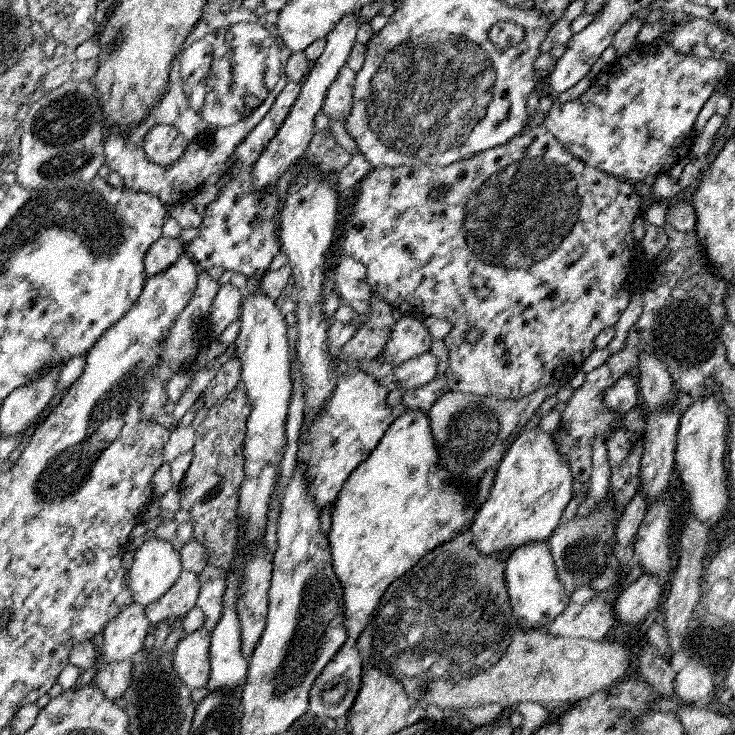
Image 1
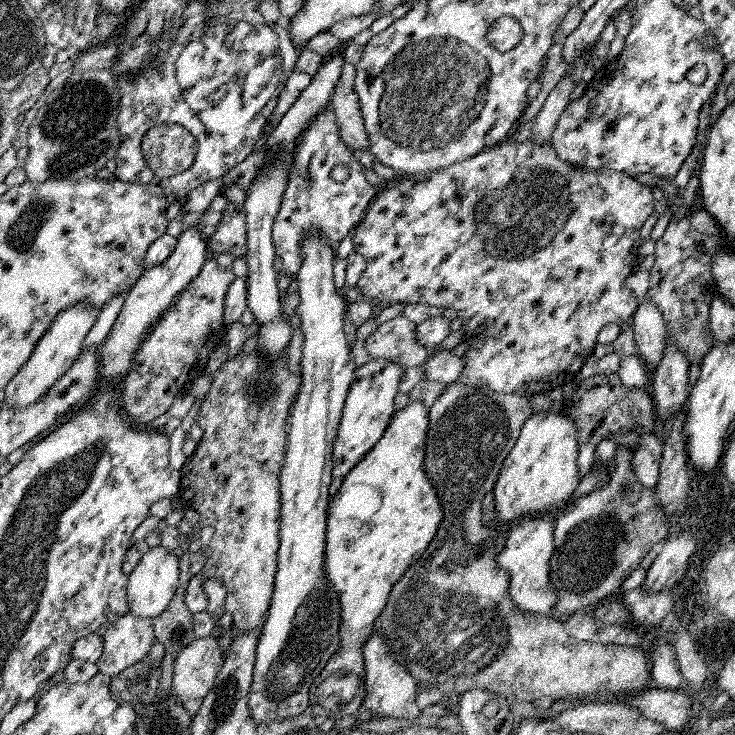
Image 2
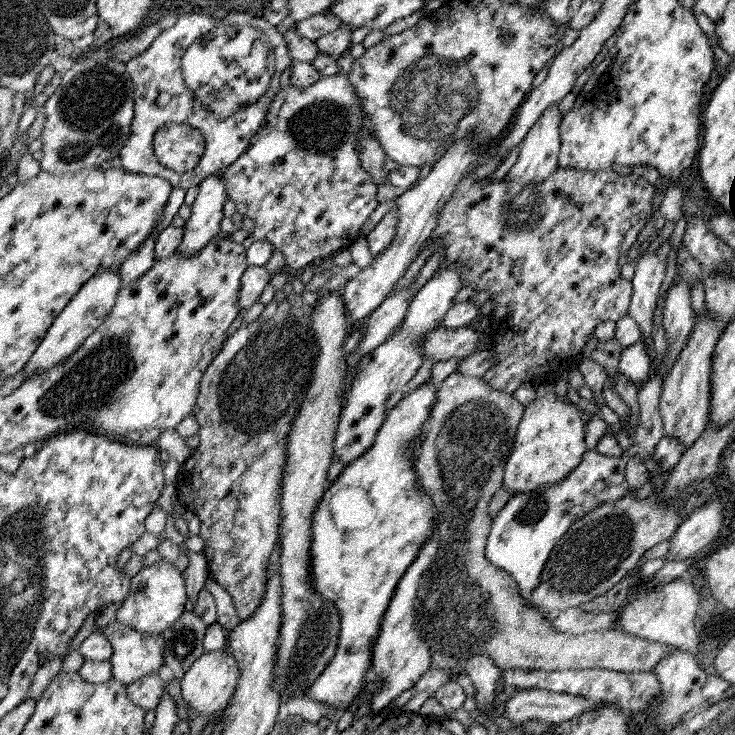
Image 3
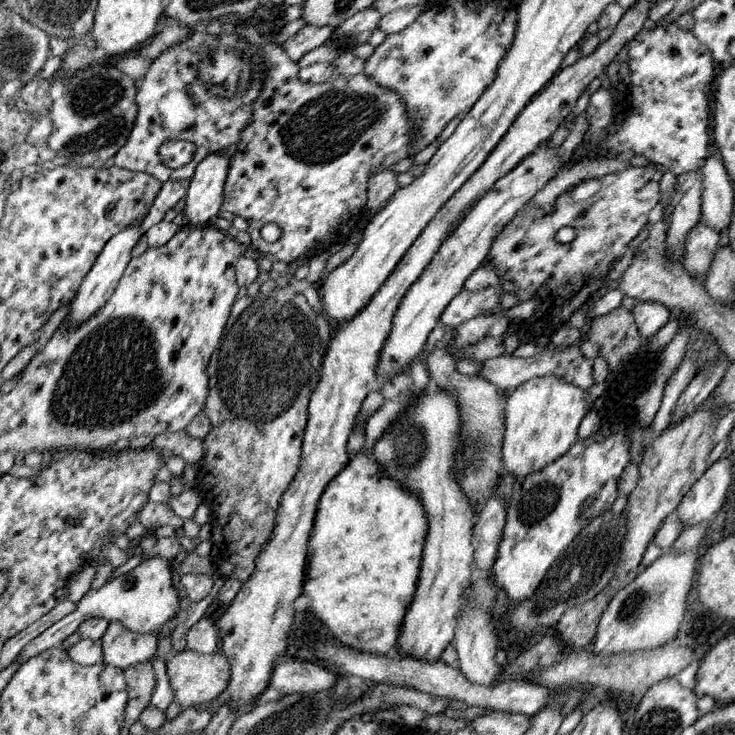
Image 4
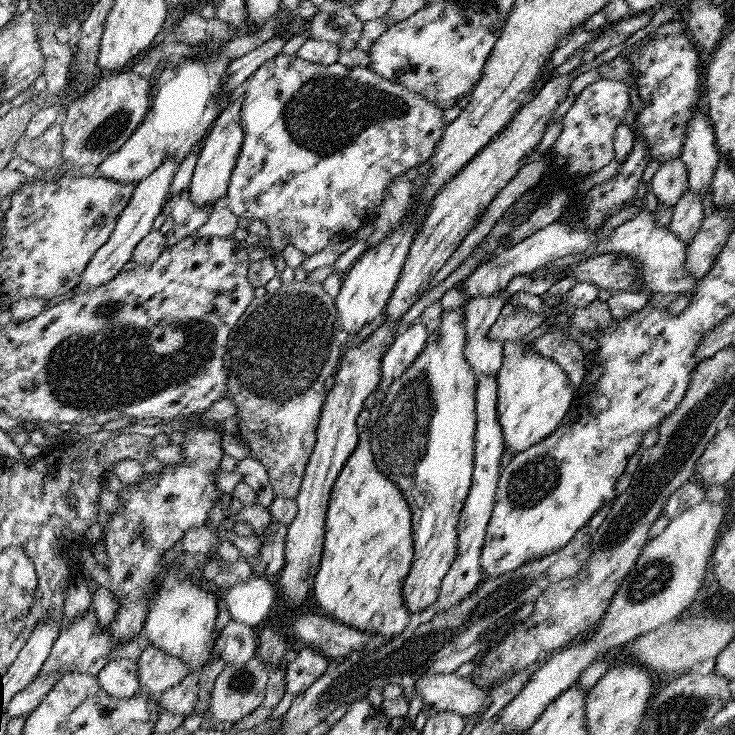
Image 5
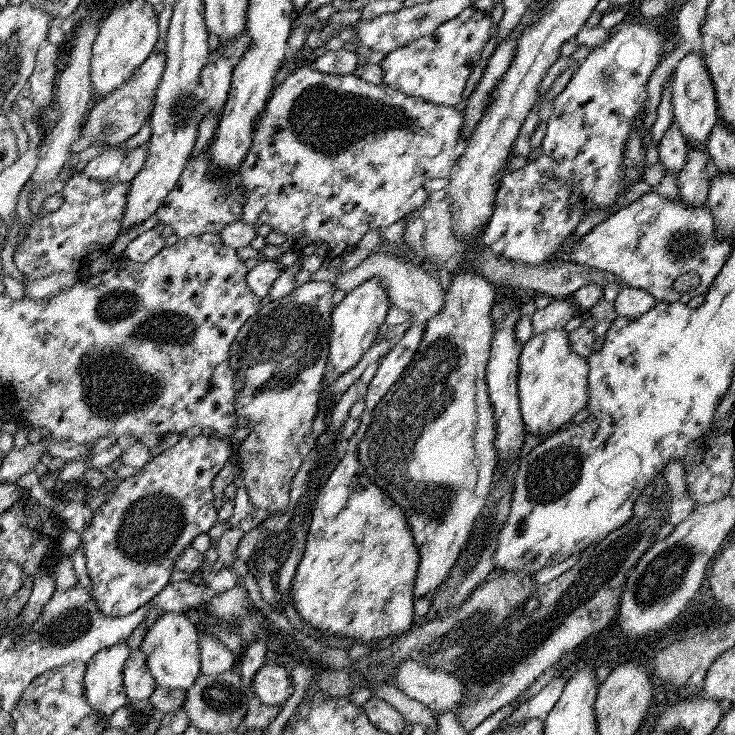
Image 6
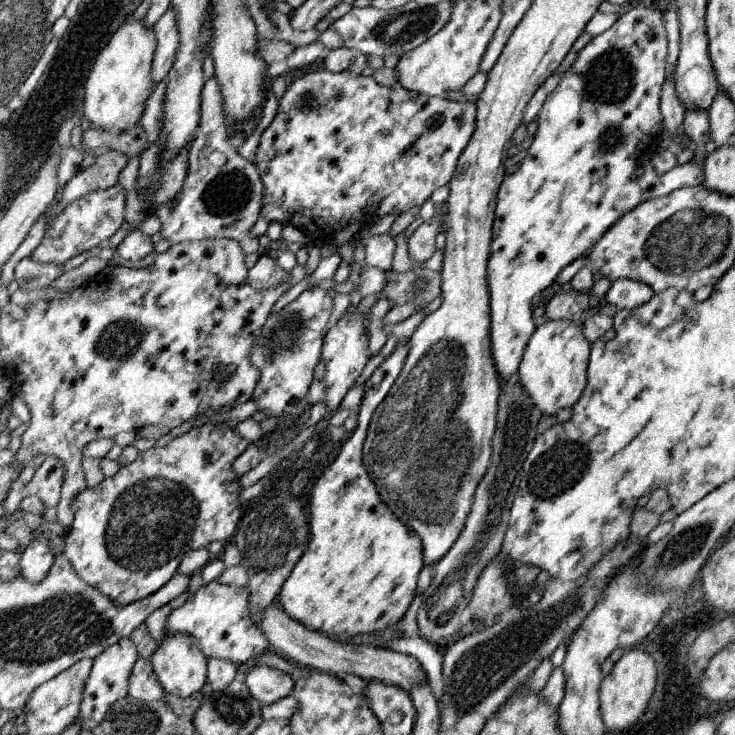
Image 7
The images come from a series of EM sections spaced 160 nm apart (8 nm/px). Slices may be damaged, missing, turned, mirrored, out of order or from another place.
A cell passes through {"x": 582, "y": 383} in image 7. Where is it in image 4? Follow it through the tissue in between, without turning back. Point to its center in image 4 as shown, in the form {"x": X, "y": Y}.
{"x": 544, "y": 416}

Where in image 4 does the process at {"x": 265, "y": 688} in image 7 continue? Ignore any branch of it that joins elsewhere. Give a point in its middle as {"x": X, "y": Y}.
{"x": 306, "y": 676}

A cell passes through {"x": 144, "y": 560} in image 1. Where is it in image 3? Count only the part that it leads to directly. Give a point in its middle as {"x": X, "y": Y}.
{"x": 160, "y": 593}

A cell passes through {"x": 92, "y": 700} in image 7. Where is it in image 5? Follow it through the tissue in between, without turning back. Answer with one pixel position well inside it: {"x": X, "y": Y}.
{"x": 121, "y": 678}

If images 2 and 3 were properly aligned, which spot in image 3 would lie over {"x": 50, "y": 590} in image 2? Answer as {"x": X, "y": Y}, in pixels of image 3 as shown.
{"x": 52, "y": 593}

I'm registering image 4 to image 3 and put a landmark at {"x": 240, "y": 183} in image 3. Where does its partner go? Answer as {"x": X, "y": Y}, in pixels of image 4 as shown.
{"x": 231, "y": 183}

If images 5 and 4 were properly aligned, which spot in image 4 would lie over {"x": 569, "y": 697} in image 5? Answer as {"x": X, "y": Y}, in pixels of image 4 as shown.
{"x": 569, "y": 719}

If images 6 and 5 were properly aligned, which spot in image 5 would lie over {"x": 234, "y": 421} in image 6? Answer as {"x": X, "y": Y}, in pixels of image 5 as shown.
{"x": 244, "y": 401}

